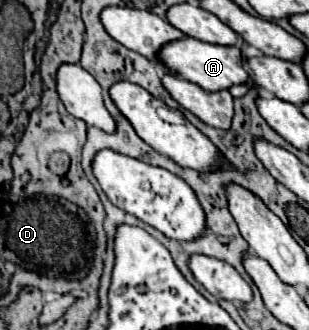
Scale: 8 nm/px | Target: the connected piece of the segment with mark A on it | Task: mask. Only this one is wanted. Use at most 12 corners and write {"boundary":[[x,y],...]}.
{"boundary":[[195,38],[161,50],[167,68],[207,92],[249,80],[237,46]]}

